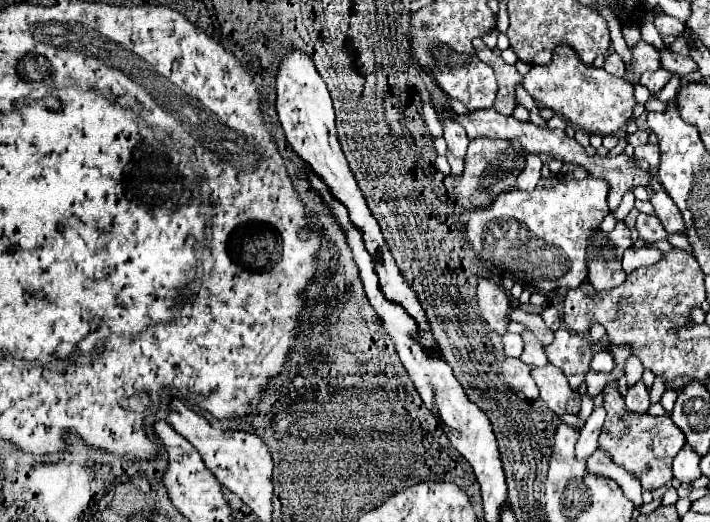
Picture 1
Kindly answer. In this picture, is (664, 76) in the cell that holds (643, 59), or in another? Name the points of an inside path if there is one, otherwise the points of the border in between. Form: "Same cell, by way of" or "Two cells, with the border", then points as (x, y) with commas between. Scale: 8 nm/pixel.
Two cells, with the border (638, 82), (640, 80), (640, 77), (642, 76), (642, 73), (654, 72), (661, 68)

